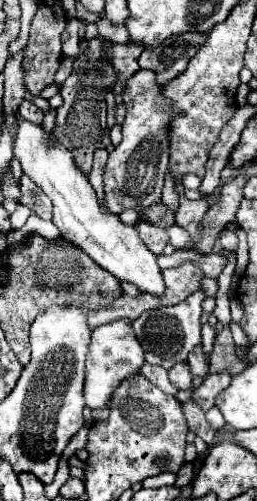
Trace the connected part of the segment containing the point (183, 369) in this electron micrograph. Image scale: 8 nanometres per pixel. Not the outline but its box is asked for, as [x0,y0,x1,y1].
[169,363,191,389]

